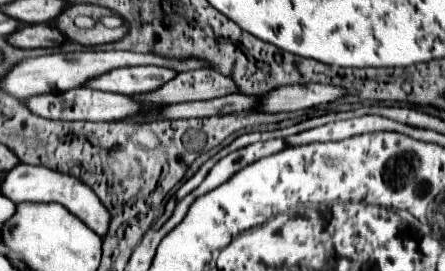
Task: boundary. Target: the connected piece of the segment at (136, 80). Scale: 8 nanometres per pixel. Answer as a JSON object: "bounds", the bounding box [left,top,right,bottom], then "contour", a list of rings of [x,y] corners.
{"bounds":[85,66,175,94],"contour":[[[123,66],[115,68],[109,74],[101,74],[85,82],[85,88],[115,92],[115,94],[141,94],[151,92],[169,82],[175,76],[175,70],[161,66]]]}

